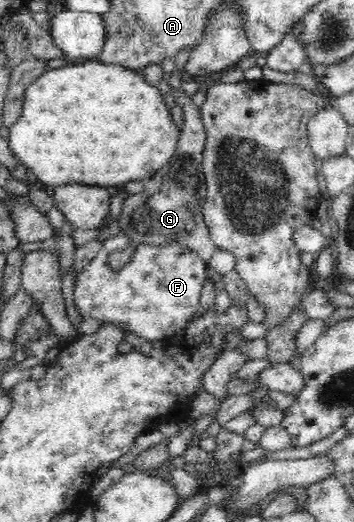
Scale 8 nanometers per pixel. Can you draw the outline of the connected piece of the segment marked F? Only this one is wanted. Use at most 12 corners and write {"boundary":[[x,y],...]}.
{"boundary":[[102,242],[76,276],[76,310],[171,340],[214,276],[179,243],[137,245],[114,272]]}

